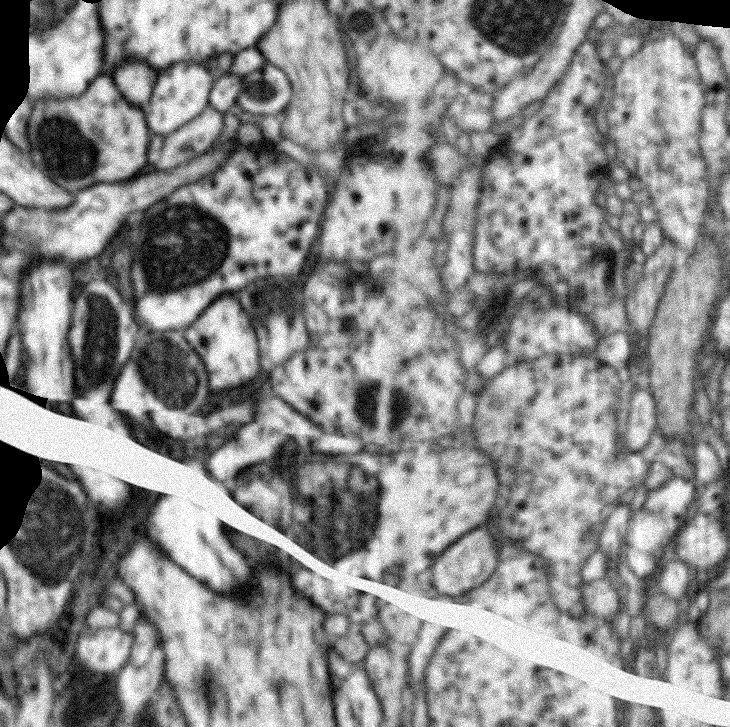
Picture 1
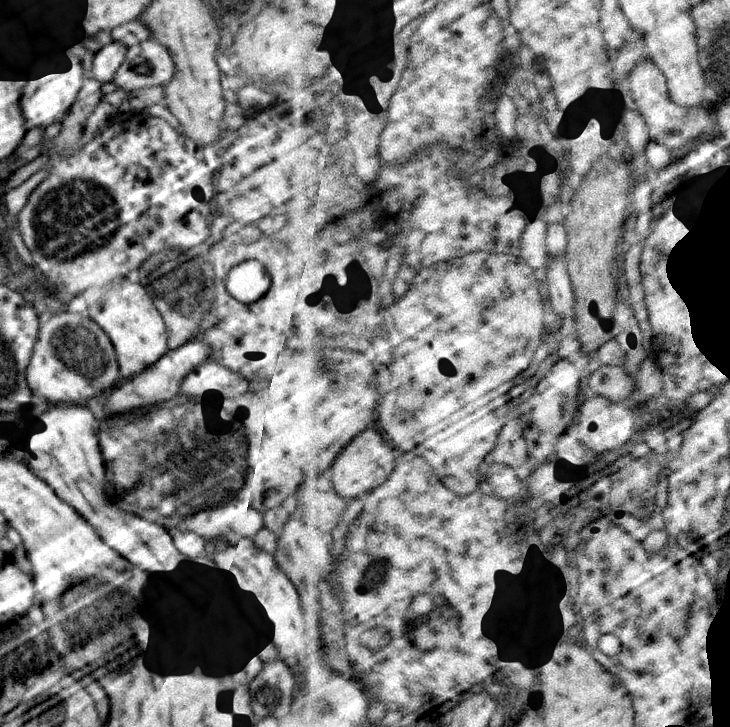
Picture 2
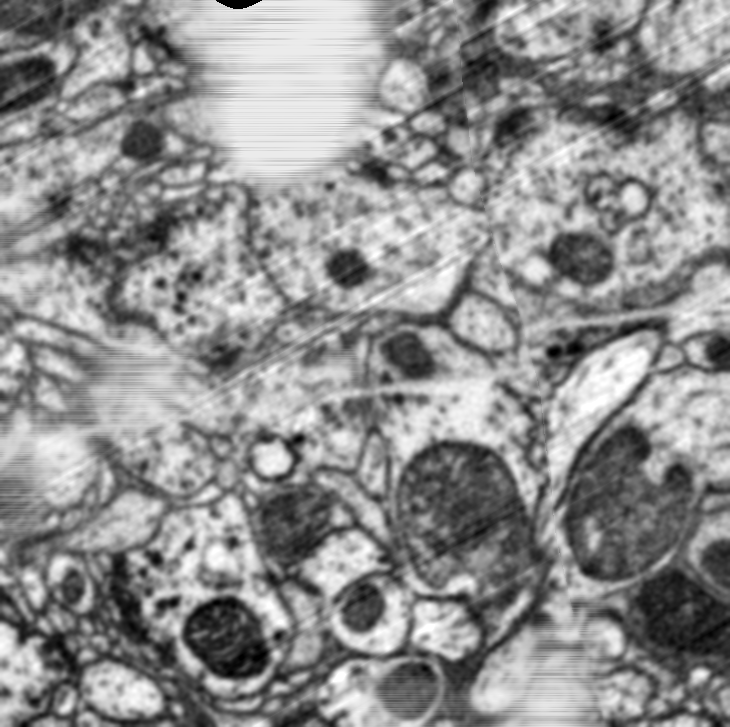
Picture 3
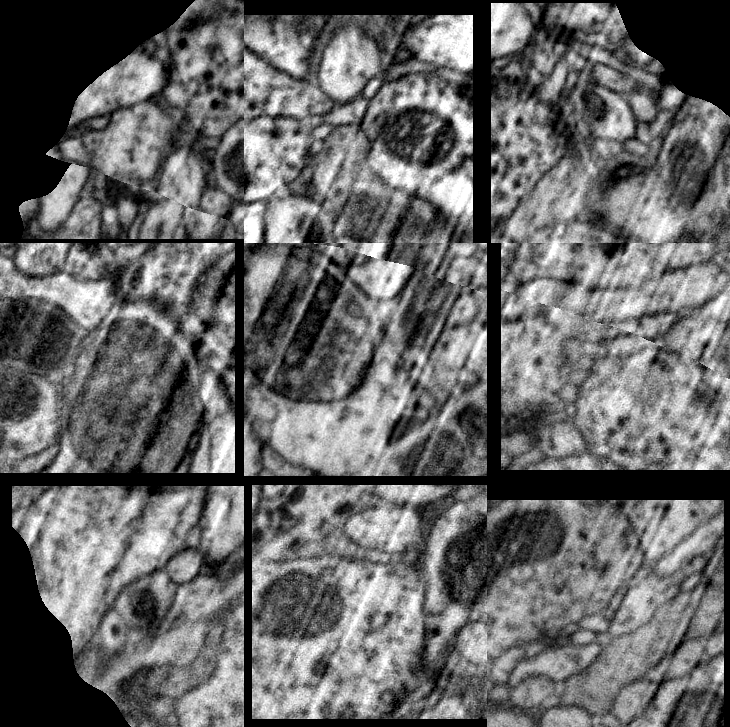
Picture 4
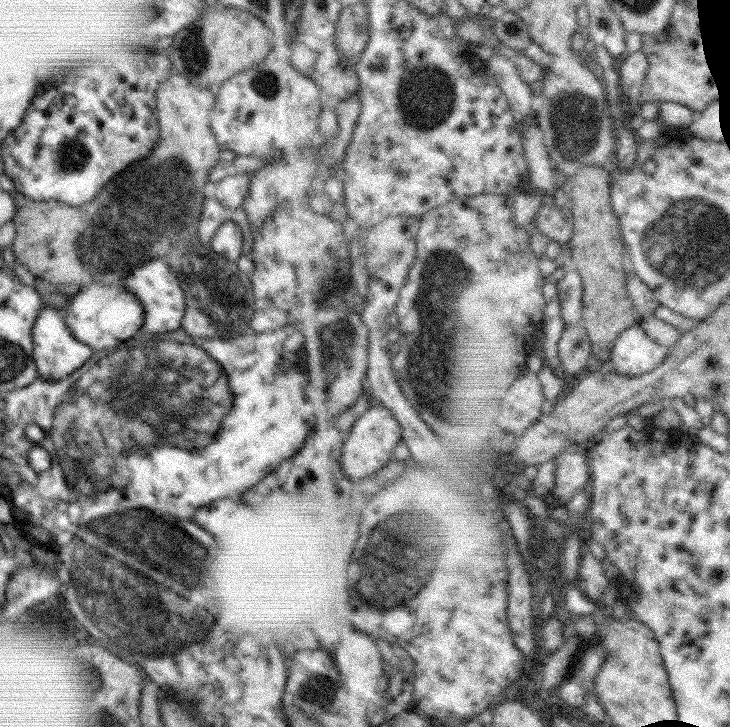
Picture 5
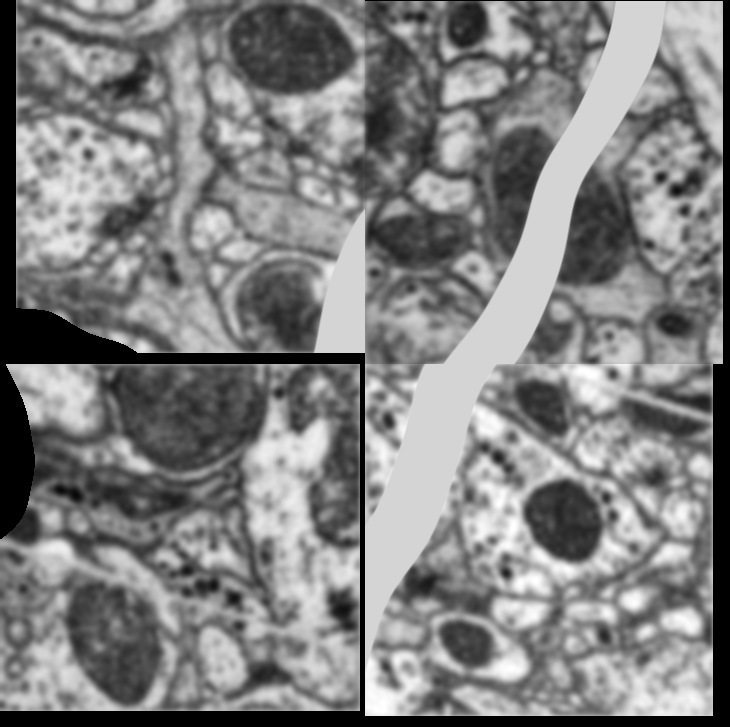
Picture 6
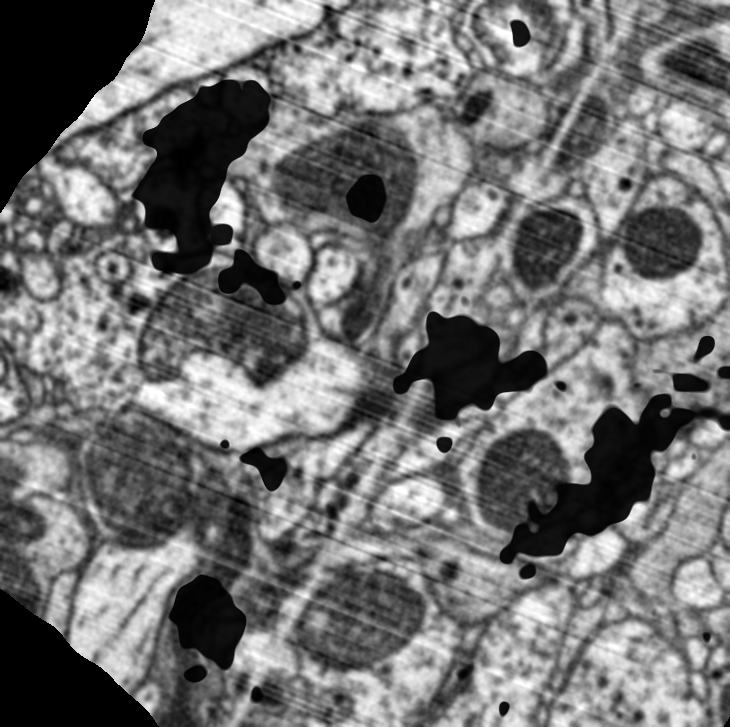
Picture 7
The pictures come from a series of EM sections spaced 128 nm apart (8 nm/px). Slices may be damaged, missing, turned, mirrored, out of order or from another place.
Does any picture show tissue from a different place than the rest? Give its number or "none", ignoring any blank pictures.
none

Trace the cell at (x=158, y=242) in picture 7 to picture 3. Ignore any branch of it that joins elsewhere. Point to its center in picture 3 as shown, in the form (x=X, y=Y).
(x=396, y=694)

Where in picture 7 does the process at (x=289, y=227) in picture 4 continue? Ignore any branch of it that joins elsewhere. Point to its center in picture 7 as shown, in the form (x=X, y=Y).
(x=283, y=251)

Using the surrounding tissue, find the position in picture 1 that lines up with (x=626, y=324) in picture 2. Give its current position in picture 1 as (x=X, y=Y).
(x=703, y=434)

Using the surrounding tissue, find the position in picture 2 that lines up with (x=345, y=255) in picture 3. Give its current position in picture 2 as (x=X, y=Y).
(x=449, y=341)

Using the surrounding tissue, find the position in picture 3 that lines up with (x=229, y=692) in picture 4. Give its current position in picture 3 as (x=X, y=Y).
(x=694, y=227)

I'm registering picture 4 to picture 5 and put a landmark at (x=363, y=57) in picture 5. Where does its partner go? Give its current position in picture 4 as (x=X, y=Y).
(x=685, y=312)

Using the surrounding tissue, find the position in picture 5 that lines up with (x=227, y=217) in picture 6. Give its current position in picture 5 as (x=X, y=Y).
(x=631, y=340)

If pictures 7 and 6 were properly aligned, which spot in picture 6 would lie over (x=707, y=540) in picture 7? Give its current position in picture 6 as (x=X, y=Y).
(x=252, y=234)

